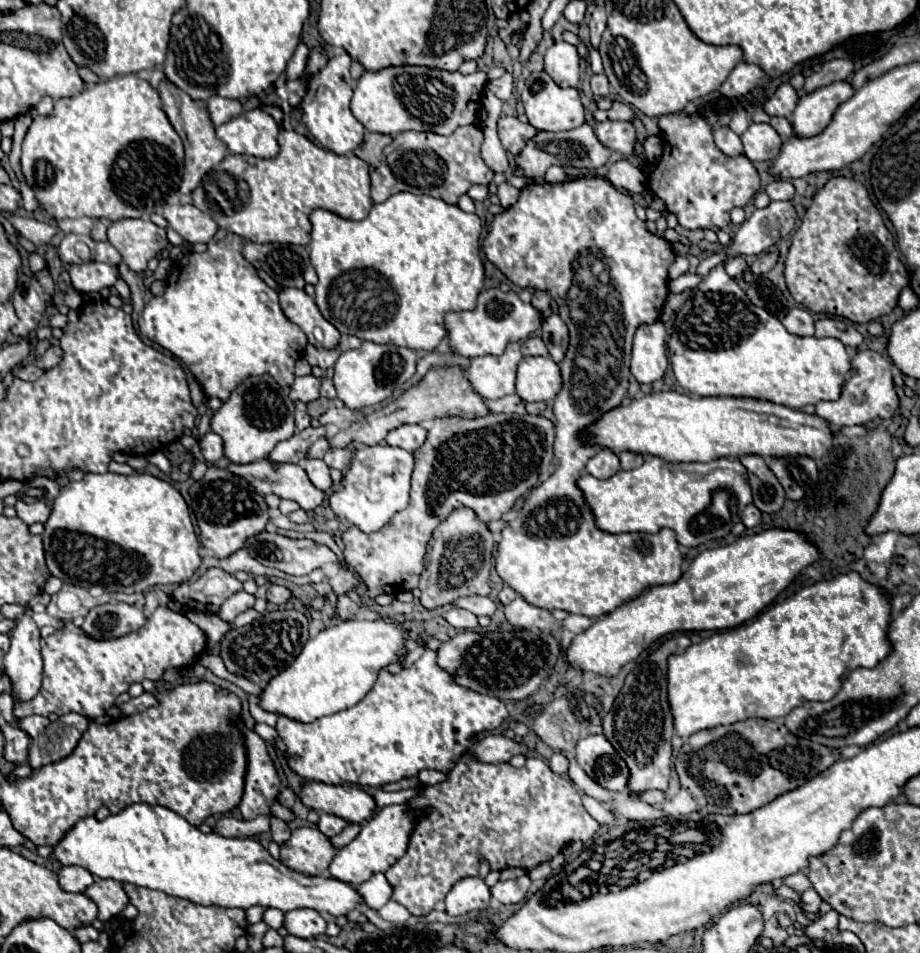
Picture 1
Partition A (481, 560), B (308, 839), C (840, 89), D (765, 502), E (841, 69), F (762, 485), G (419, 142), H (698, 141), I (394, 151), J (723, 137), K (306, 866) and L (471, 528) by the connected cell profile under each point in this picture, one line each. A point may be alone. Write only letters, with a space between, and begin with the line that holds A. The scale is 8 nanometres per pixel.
A L
B K
C
D F
E
G I
H
J

